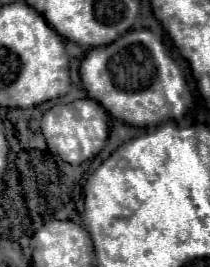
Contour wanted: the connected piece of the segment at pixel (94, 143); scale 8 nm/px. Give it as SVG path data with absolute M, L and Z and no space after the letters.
M78 99L66 105L54 105L42 117L42 135L50 153L70 165L80 165L96 157L108 139L108 113L92 99Z

